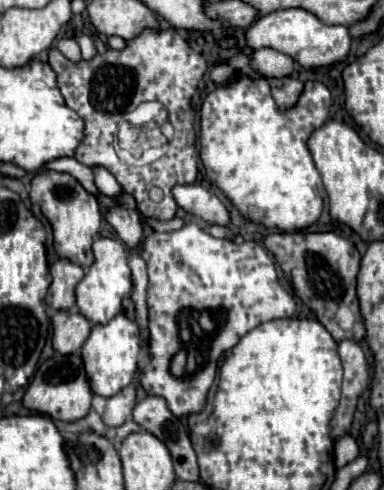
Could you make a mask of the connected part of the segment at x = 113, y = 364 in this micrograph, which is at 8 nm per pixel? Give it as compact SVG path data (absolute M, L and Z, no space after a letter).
M118 314L108 324L96 324L82 346L82 360L92 384L92 390L104 398L118 394L124 386L128 386L138 370L138 354L140 354L140 326L128 320L124 314Z

